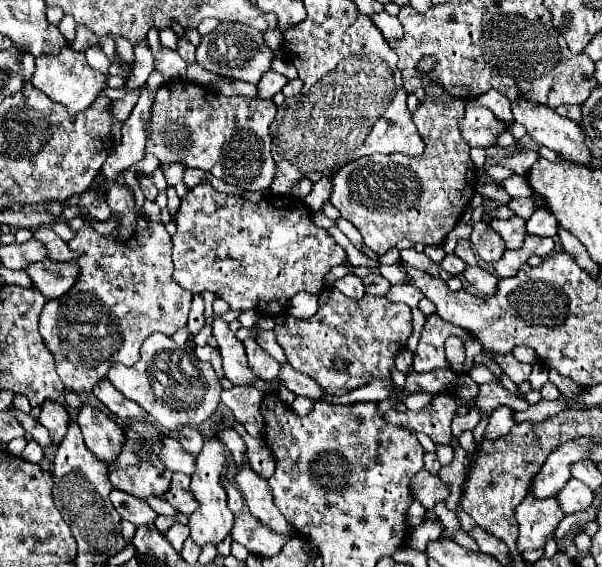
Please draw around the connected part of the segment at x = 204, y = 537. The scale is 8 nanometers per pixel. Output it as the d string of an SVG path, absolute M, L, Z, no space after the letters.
M217 437L207 439L201 453L197 455L197 469L191 475L191 493L201 503L201 507L193 515L189 515L189 529L191 529L191 539L199 547L203 547L205 543L219 545L221 541L225 541L225 537L231 533L233 527L233 513L227 507L227 495L219 483L219 477L223 473L223 463L225 463L223 441L219 441Z

